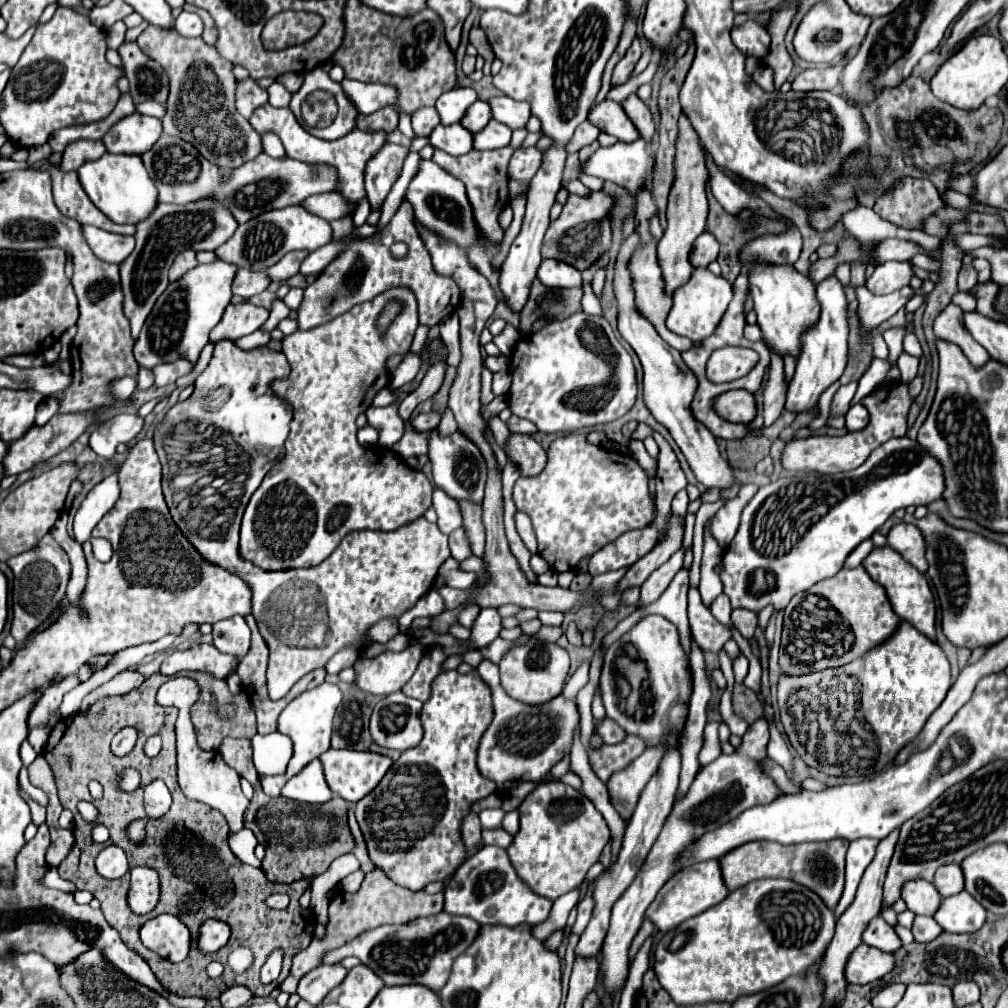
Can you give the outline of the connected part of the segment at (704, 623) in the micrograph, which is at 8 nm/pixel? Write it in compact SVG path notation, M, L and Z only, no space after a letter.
M692 585L688 589L688 619L690 619L692 635L704 651L718 653L724 647L724 643L732 639L730 627L722 625L712 617L710 609L702 605L698 587L692 587Z

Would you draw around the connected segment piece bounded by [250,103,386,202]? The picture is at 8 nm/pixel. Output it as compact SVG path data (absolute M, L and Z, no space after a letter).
M262 105L254 111L254 115L250 117L250 125L258 131L258 133L264 133L266 129L274 129L274 133L278 133L278 137L282 139L284 143L284 149L286 149L286 155L292 157L292 159L298 159L298 161L306 161L306 163L330 163L338 169L338 175L340 175L340 193L350 199L352 202L357 202L360 199L366 197L366 191L364 187L364 172L366 162L370 161L373 155L378 153L378 149L386 143L386 133L384 131L362 131L362 129L352 129L346 137L342 139L336 139L336 141L324 141L324 139L318 139L314 135L310 135L308 131L302 129L302 125L296 121L294 113L284 107L284 109L276 109L272 105Z

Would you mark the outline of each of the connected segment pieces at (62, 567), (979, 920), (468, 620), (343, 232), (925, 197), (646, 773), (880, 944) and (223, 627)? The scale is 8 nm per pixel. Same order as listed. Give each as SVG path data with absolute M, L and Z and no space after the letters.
M48 533L36 547L8 559L6 563L14 573L10 633L14 633L12 637L16 639L18 645L24 645L26 637L40 623L44 623L44 617L50 617L50 613L56 609L58 601L62 601L62 597L66 595L66 583L70 577L70 561L68 561L68 555L64 553L64 549Z
M960 891L942 899L934 919L948 933L972 933L984 925L986 909L968 891Z
M466 607L466 609L462 609L462 611L456 615L456 619L458 619L458 623L464 625L466 629L472 629L472 625L474 625L474 621L476 621L480 610L480 607Z
M350 217L332 221L332 225L334 225L334 241L346 239L346 237L350 237L352 231L354 231L354 227L352 227L352 219L350 219Z
M904 177L894 181L894 189L890 189L886 197L878 197L874 211L898 227L918 229L922 221L942 205L932 181Z
M658 745L658 749L644 751L626 769L616 771L610 777L610 781L606 781L610 803L624 821L628 821L632 817L640 791L654 775L654 769L658 767L658 753L662 753L662 745Z
M880 915L874 917L874 919L866 925L866 929L864 929L864 933L862 933L862 943L872 945L872 947L882 949L882 951L888 951L888 953L896 951L896 949L902 945L900 939L898 939L898 935L894 933L892 925L888 925Z
M240 615L214 623L212 637L214 637L214 645L222 653L232 653L238 659L242 659L246 655L246 649L250 647L250 629Z

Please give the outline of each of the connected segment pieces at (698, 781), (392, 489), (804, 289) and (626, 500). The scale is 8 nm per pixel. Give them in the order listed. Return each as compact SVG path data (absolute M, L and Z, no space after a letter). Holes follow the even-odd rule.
M758 719L752 727L748 727L746 735L742 737L742 743L736 747L732 755L720 755L710 765L702 767L692 781L688 793L680 799L676 799L670 815L666 817L662 831L658 839L654 841L650 853L646 855L642 867L638 869L634 881L628 885L628 889L618 897L618 901L612 907L610 927L608 935L604 939L604 959L602 959L602 971L606 977L606 991L610 997L624 985L628 977L628 947L640 929L640 923L644 921L646 907L654 901L660 887L674 875L678 865L680 851L686 849L686 845L698 841L708 831L716 831L718 827L726 825L728 821L736 819L744 809L750 809L754 805L766 805L774 799L782 797L784 793L776 785L776 781L760 767L762 761L768 759L766 745L768 745L768 723L766 719Z
M392 289L368 303L352 307L324 325L308 331L296 331L294 335L282 339L282 353L288 357L292 373L286 379L275 380L271 387L294 407L292 431L286 439L286 455L268 471L264 483L252 495L244 513L240 529L242 557L266 571L316 567L350 531L396 531L424 517L424 513L432 507L434 487L422 471L408 469L408 465L394 453L382 453L388 451L386 447L362 447L356 441L356 417L372 405L374 395L390 381L386 359L410 349L418 326L418 304L414 293L409 289ZM390 301L398 301L404 307L390 327L380 333L376 321Z
M756 263L750 275L754 311L758 315L758 327L762 329L762 341L770 351L780 357L792 355L794 359L802 347L802 335L818 321L820 303L816 299L816 285L790 267L774 267Z
M580 433L558 437L548 449L546 469L538 477L518 479L513 489L513 500L518 511L530 515L538 537L538 553L558 573L576 569L576 563L582 557L600 551L622 533L650 525L654 515L652 501L648 497L648 479L638 461L626 453L606 453L602 447L590 445L586 435Z

